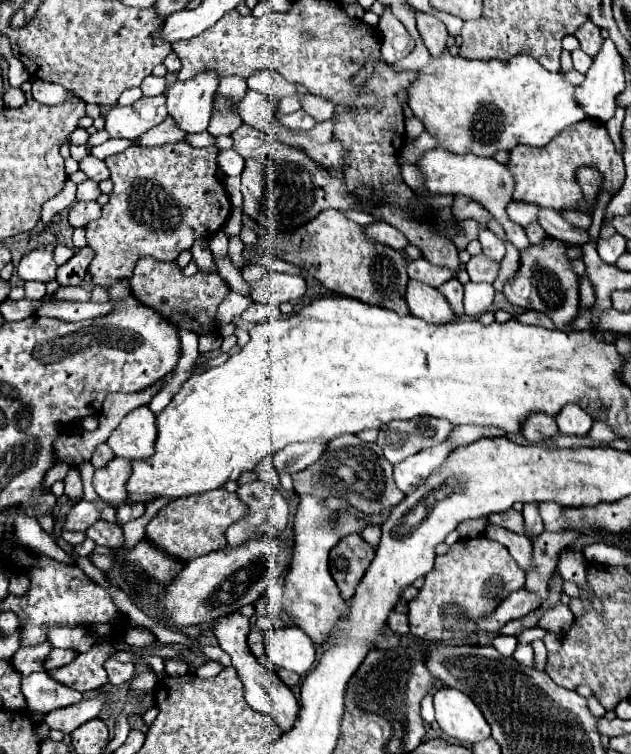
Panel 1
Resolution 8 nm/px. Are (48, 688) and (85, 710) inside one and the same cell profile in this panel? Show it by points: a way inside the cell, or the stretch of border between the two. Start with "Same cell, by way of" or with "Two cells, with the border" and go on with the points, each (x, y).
Two cells, with the border (45, 714), (51, 713), (53, 710), (63, 709), (64, 707), (75, 705), (76, 703), (80, 703), (80, 701), (83, 701), (83, 699)

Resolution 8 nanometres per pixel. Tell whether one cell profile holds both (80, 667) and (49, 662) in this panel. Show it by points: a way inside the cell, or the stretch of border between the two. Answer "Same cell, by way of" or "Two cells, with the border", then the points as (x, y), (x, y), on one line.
Two cells, with the border (49, 672), (72, 663), (79, 654)

